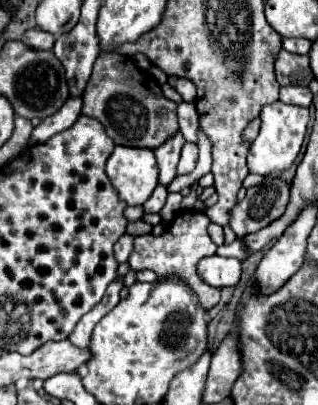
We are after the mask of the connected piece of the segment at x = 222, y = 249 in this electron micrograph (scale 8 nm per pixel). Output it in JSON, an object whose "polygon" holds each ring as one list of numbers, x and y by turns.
{"polygon":[[235,238,231,244,219,246,219,248,217,248,217,254,219,254,219,256,233,256,233,258,237,258,237,260,245,260,245,258,249,256,249,252,247,252,247,248,245,248,245,244,243,244,241,238]]}

